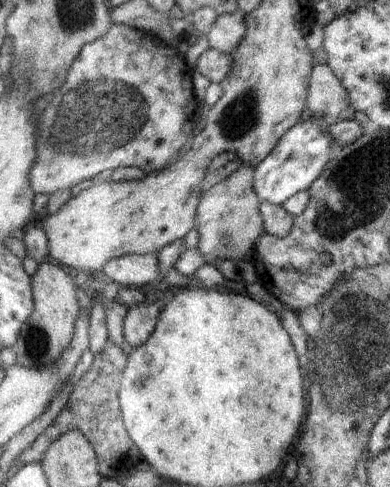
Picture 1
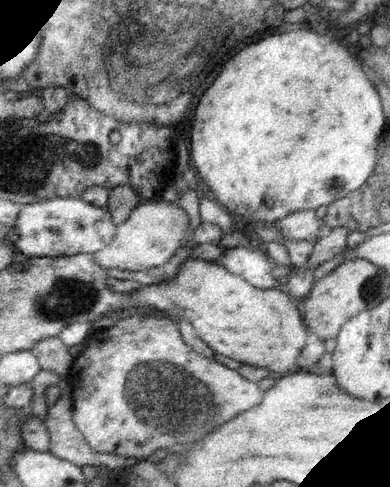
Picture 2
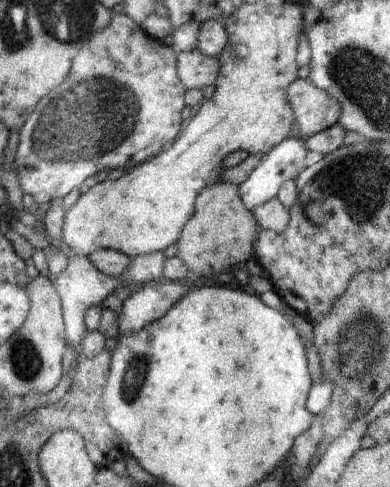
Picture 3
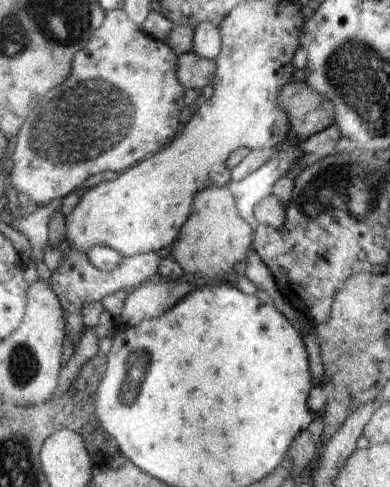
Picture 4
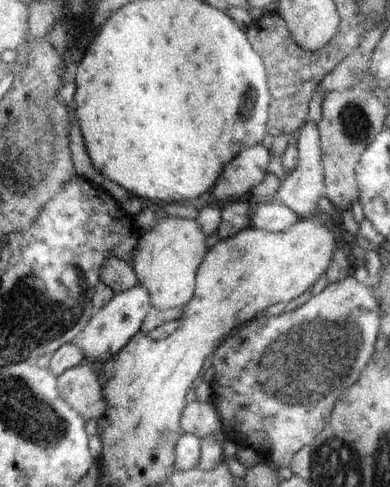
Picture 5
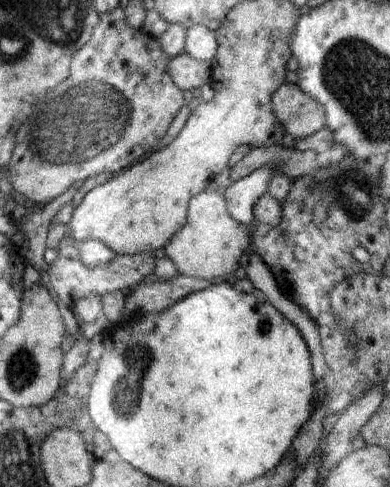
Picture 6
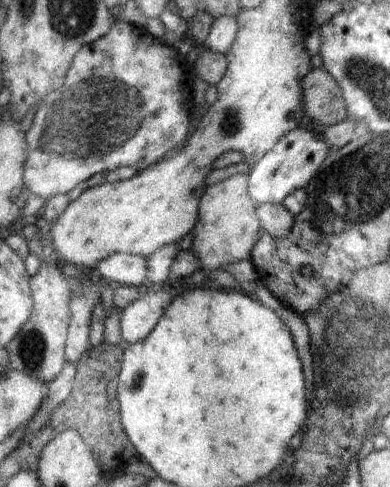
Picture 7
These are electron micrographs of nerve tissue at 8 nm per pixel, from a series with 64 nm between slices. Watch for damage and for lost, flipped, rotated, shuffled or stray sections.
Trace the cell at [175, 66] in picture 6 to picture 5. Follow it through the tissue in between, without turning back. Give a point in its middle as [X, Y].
[202, 417]

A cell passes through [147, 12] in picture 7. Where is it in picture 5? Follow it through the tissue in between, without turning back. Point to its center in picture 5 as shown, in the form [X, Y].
[260, 480]

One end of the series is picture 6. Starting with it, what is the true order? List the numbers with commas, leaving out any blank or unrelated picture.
6, 4, 3, 5, 7, 1, 2

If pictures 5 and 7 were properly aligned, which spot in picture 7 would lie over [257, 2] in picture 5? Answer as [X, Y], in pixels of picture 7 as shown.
[118, 481]

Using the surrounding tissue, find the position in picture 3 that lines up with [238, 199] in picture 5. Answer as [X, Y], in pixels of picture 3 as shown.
[149, 285]

